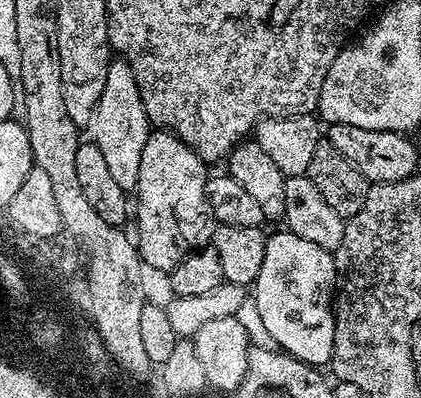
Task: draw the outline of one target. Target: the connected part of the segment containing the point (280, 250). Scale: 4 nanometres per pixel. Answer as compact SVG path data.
M279 229L267 238L264 249L264 265L260 265L260 273L252 284L252 295L256 299L256 309L260 309L260 321L275 338L277 346L285 354L291 355L302 363L308 363L315 369L327 366L332 357L334 344L334 309L332 300L336 295L338 270L334 267L333 254L313 241L304 241L304 237L296 237L296 233Z

